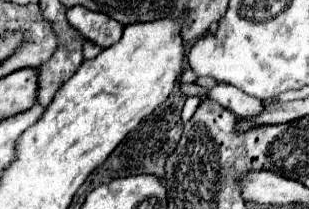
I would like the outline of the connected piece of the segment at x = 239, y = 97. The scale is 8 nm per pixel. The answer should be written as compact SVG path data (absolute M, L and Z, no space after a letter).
M217 83L207 91L207 95L221 107L233 111L237 117L255 117L263 111L263 103L259 99L249 97L241 89L235 89L233 85L227 83Z

